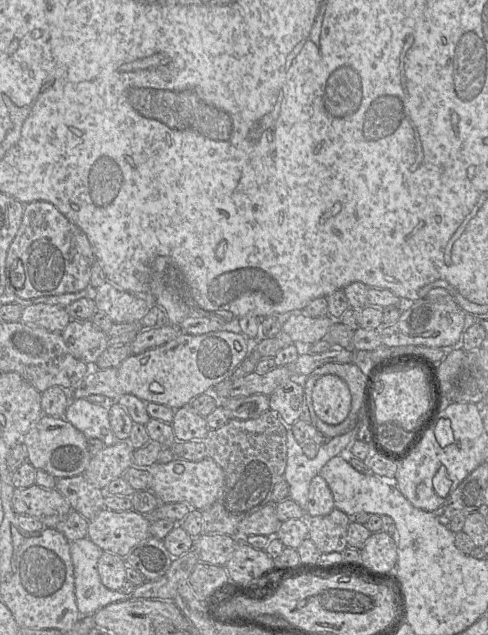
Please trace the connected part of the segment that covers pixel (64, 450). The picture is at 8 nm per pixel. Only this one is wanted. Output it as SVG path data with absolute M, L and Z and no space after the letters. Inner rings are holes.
M42 415L22 439L27 449L27 461L36 469L44 470L55 478L81 475L91 455L88 451L87 437L64 417Z

